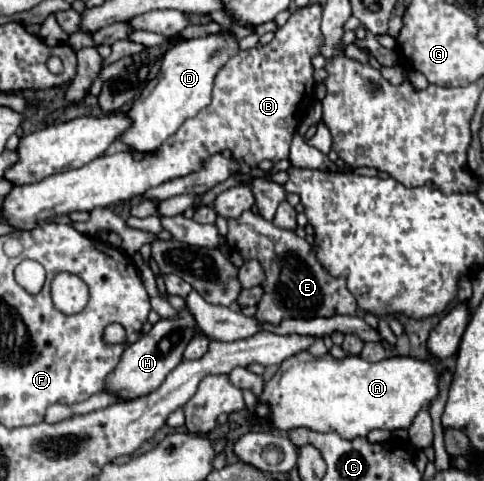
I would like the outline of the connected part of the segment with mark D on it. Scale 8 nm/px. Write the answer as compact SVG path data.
M208 35L198 39L178 41L162 59L162 67L156 77L142 89L140 97L128 109L132 125L118 137L134 151L156 151L166 137L178 131L178 127L202 111L210 103L212 81L220 67L238 53L238 39L234 35Z

